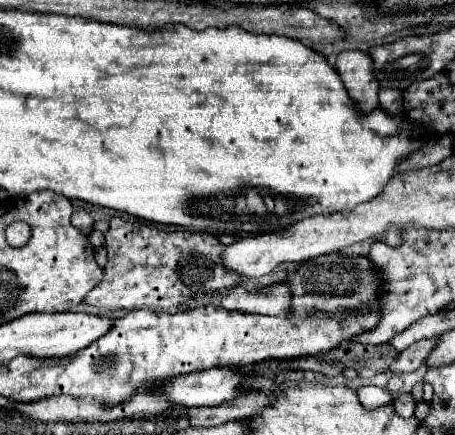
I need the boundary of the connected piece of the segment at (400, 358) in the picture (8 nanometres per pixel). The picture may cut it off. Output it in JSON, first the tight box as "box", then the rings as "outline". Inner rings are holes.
{"box":[385,337,437,373],"outline":[[[433,337],[433,339],[419,341],[413,347],[407,347],[405,351],[401,351],[395,357],[395,361],[385,371],[387,373],[409,373],[409,371],[415,371],[427,359],[427,355],[431,353],[431,349],[435,347],[435,341],[437,339]]]}

